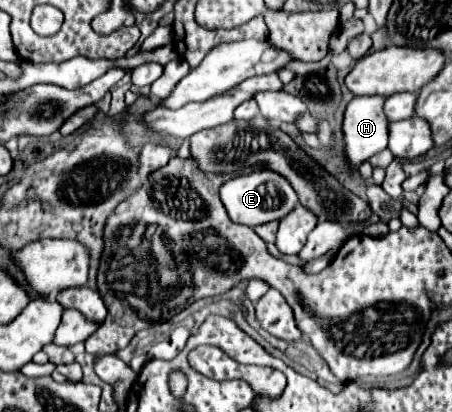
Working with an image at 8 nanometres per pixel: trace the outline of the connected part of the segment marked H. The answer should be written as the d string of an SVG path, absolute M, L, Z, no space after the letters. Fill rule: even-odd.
M357 96L349 102L343 120L347 158L351 164L361 164L373 154L387 148L389 120L383 112L383 96Z

